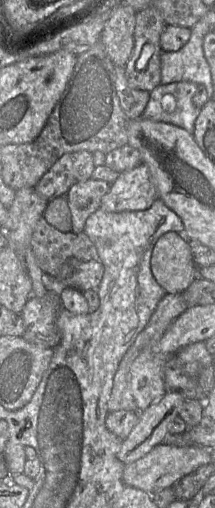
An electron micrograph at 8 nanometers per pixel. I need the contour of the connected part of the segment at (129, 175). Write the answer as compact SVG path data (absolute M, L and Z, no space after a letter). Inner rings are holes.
M141 163L122 172L102 197L100 208L108 212L147 210L158 198L148 167Z

